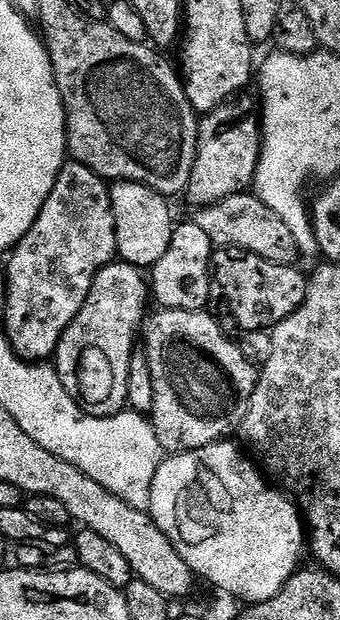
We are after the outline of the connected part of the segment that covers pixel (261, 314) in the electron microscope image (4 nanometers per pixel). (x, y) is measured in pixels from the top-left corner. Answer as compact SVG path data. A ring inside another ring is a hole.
M234 247L213 252L213 291L221 298L229 315L245 331L265 331L282 323L307 297L309 280L306 272L296 271L296 266L279 265L255 253Z

